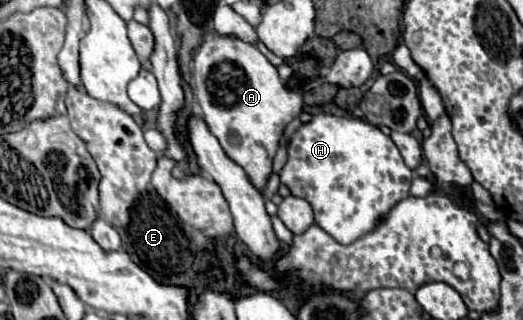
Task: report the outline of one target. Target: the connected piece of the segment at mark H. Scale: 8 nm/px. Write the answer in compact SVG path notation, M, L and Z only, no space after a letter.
M324 113L314 115L310 123L304 123L294 133L288 145L288 163L280 171L280 183L284 183L292 195L306 199L314 209L316 223L342 245L348 245L372 231L390 207L408 197L410 181L412 169L404 165L404 159L400 157L396 145L392 145L392 139L376 125L364 119L346 119Z

